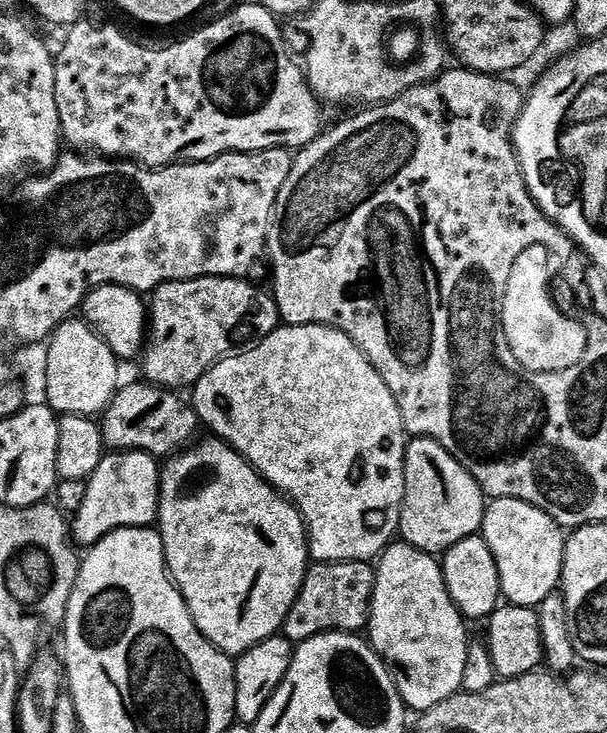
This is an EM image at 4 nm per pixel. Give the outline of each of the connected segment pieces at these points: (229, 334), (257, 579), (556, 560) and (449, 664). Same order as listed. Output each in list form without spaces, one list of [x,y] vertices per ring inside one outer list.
[[[207,276],[193,280],[166,282],[158,286],[150,296],[150,327],[146,337],[146,347],[142,353],[144,360],[143,379],[169,390],[191,389],[208,373],[218,361],[229,353],[235,354],[253,344],[265,340],[274,329],[281,327],[280,312],[276,301],[247,279],[230,276]]]
[[[219,438],[201,439],[182,452],[177,452],[163,465],[159,485],[158,531],[164,547],[164,560],[168,564],[168,574],[176,583],[176,589],[182,594],[186,606],[190,610],[190,618],[194,618],[194,626],[215,648],[226,655],[239,658],[246,650],[258,646],[263,640],[277,635],[283,629],[284,619],[290,614],[298,594],[302,590],[304,575],[310,567],[310,549],[308,546],[308,529],[304,527],[304,519],[299,510],[287,496],[281,496],[264,477],[252,467],[251,462],[240,455],[235,448],[225,444]]]
[[[514,498],[492,500],[484,509],[482,538],[486,542],[490,554],[494,554],[494,562],[498,566],[500,590],[507,603],[536,608],[542,602],[542,598],[557,591],[564,565],[566,532],[554,518],[550,518],[550,514]]]
[[[393,542],[380,553],[374,571],[376,573],[376,581],[374,582],[374,594],[372,595],[372,609],[368,615],[368,627],[366,629],[367,639],[370,641],[373,650],[383,658],[385,664],[391,667],[396,689],[400,692],[401,698],[404,699],[405,705],[407,705],[413,713],[416,711],[416,714],[422,714],[426,710],[430,710],[430,706],[438,706],[438,702],[446,702],[446,698],[450,698],[453,694],[461,691],[461,689],[465,687],[464,675],[468,672],[467,626],[469,627],[469,625],[466,623],[465,617],[460,615],[460,609],[457,608],[456,603],[450,598],[448,587],[444,581],[444,570],[441,561],[437,559],[433,553],[418,550],[413,544]]]

